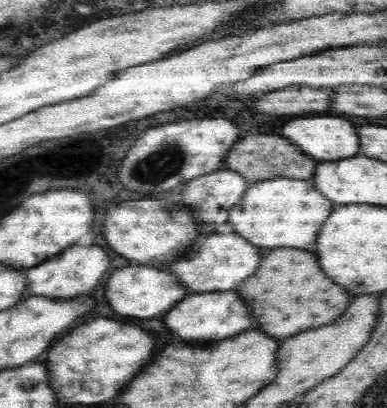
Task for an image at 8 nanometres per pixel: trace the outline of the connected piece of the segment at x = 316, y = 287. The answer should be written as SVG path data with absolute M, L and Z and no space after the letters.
M275 249L265 255L257 275L243 283L239 295L249 303L257 323L273 337L289 337L311 327L329 325L349 307L349 293L321 271L313 253L301 249Z

